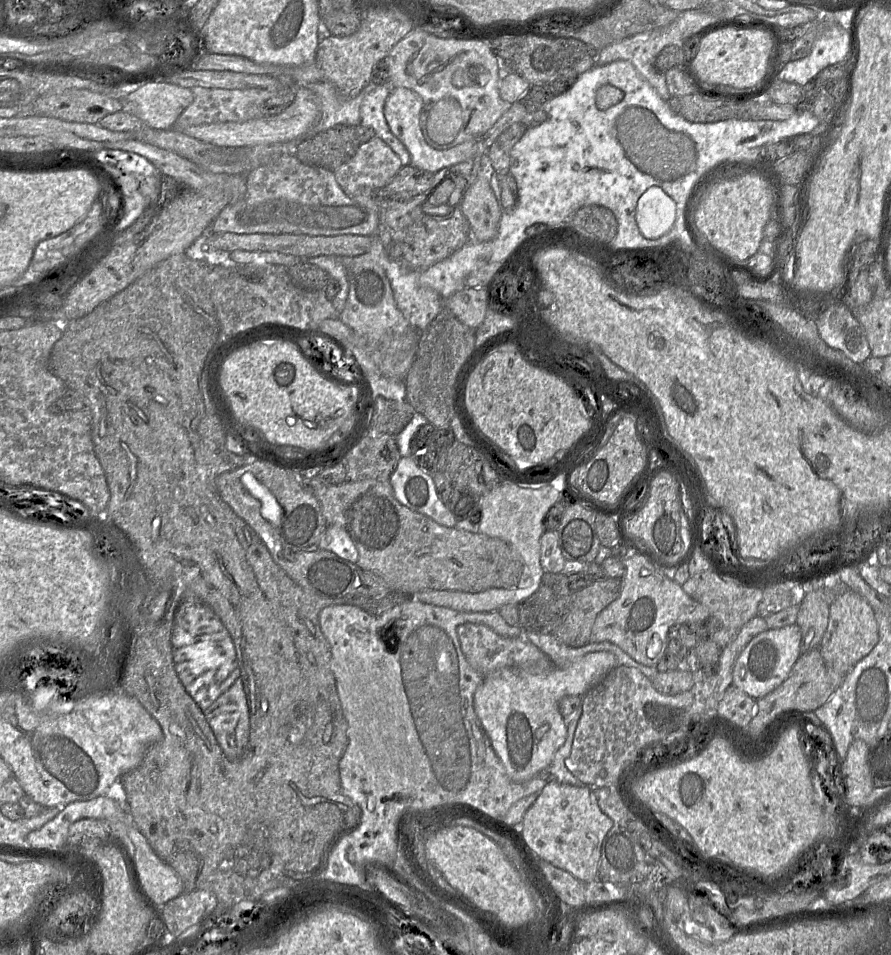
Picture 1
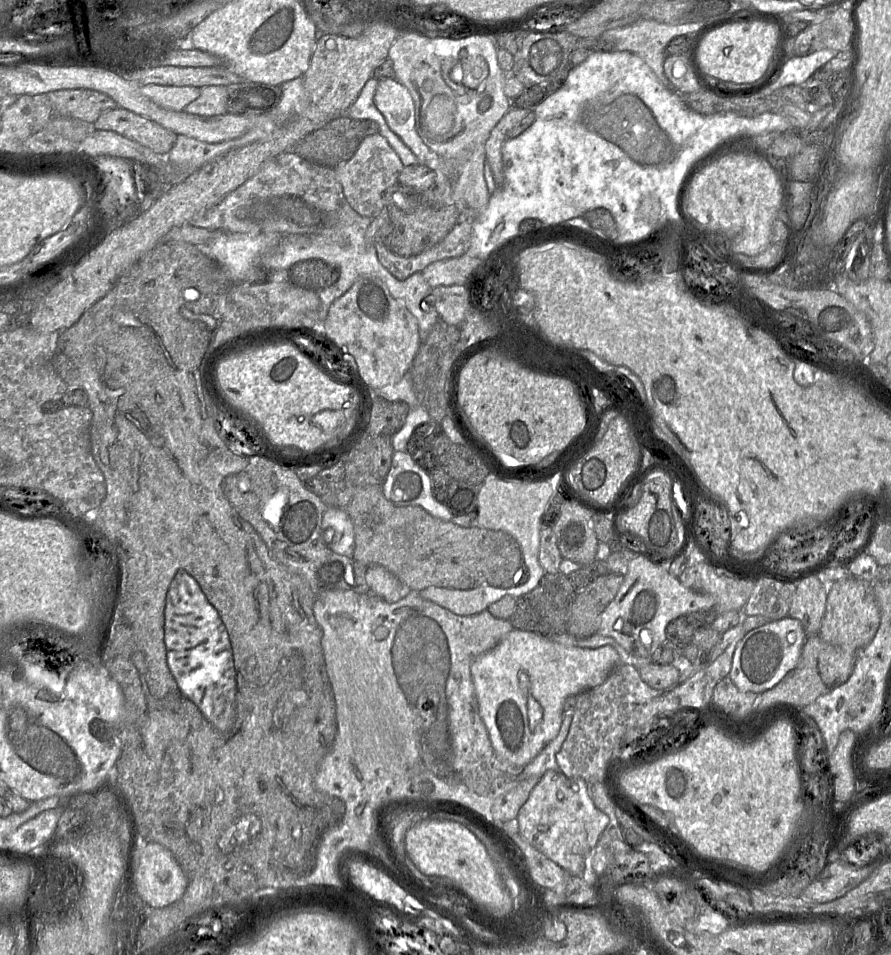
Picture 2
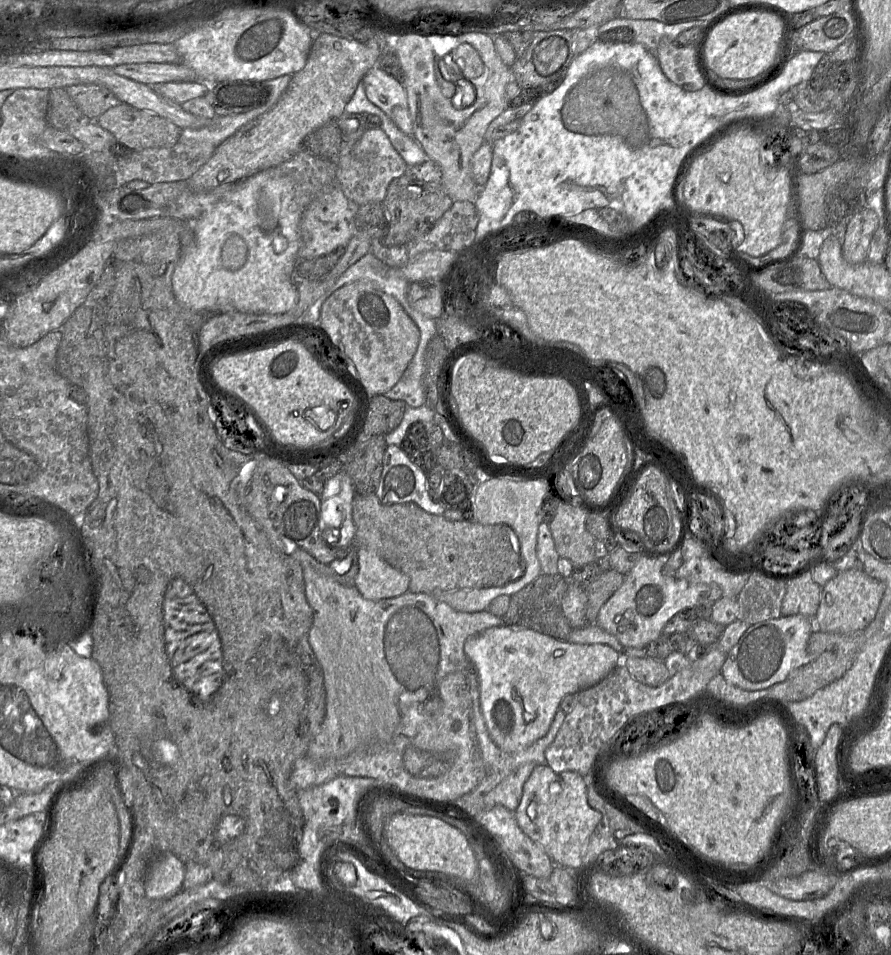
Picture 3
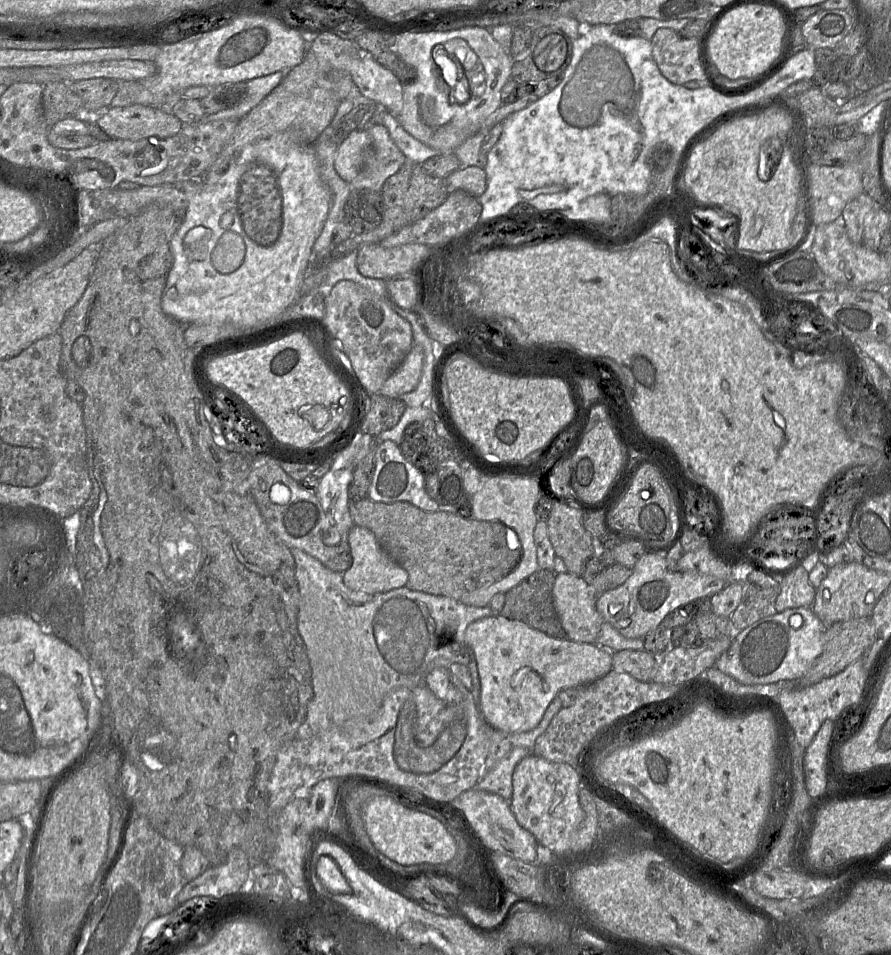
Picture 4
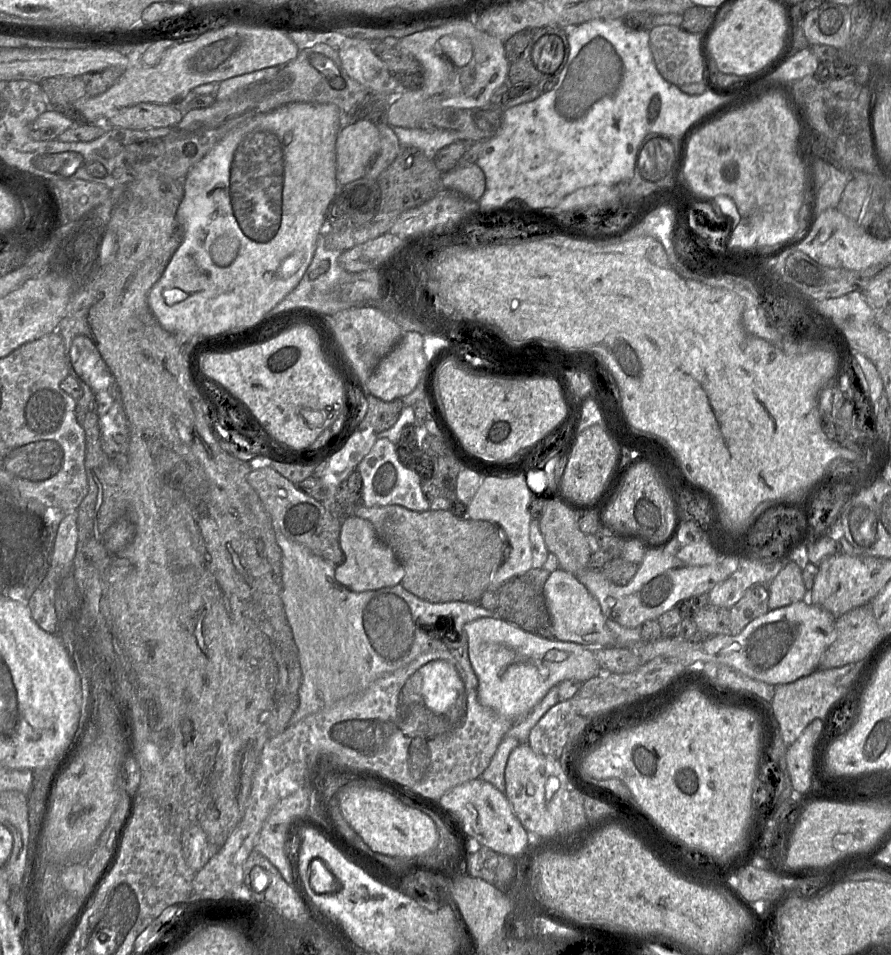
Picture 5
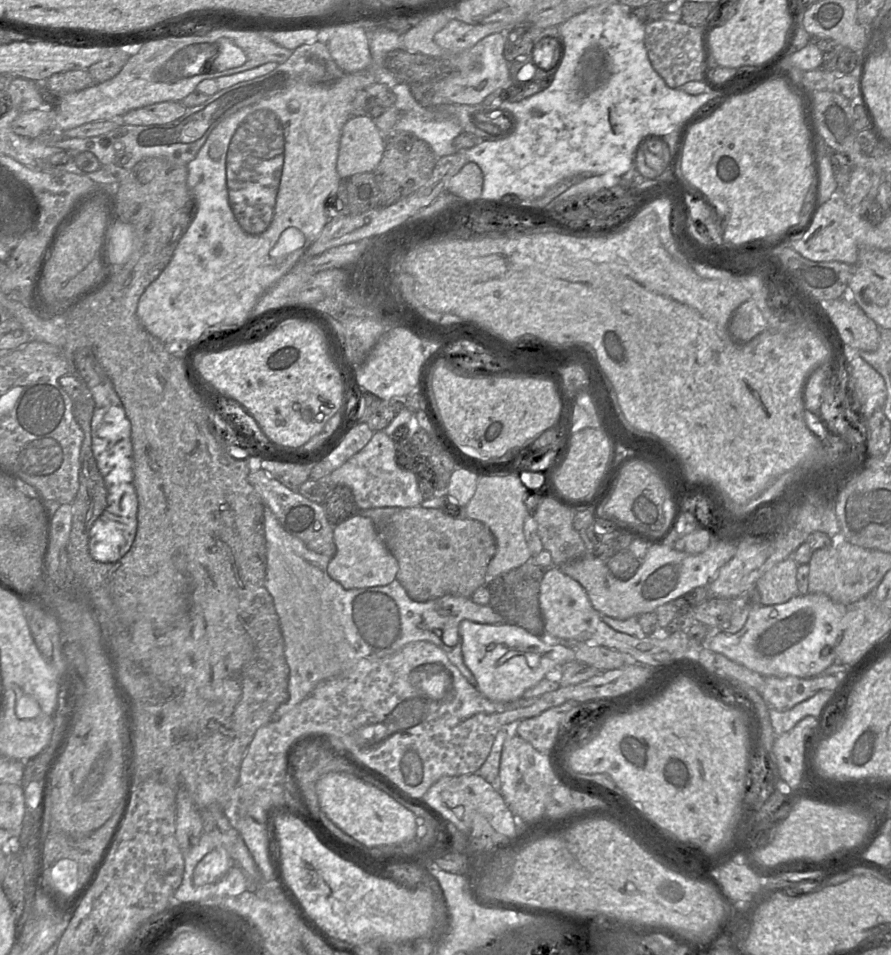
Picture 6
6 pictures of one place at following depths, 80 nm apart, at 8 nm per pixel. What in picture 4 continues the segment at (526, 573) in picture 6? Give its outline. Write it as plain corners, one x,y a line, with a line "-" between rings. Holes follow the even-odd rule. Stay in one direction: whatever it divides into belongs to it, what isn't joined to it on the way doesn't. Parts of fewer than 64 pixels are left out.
538,568
531,575
504,593
504,606
500,613
497,614
509,620
522,622
546,633
550,637
567,638
555,609
553,586
556,574
553,570

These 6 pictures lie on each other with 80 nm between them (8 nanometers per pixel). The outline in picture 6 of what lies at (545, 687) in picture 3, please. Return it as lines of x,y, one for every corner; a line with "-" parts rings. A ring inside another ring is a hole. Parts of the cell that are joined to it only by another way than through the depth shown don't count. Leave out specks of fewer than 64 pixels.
463,620
459,625
459,635
463,660
476,679
476,688
492,701
507,702
522,698
525,691
536,686
548,673
575,661
574,650
564,641
553,639
547,633
534,635
515,624
482,624

